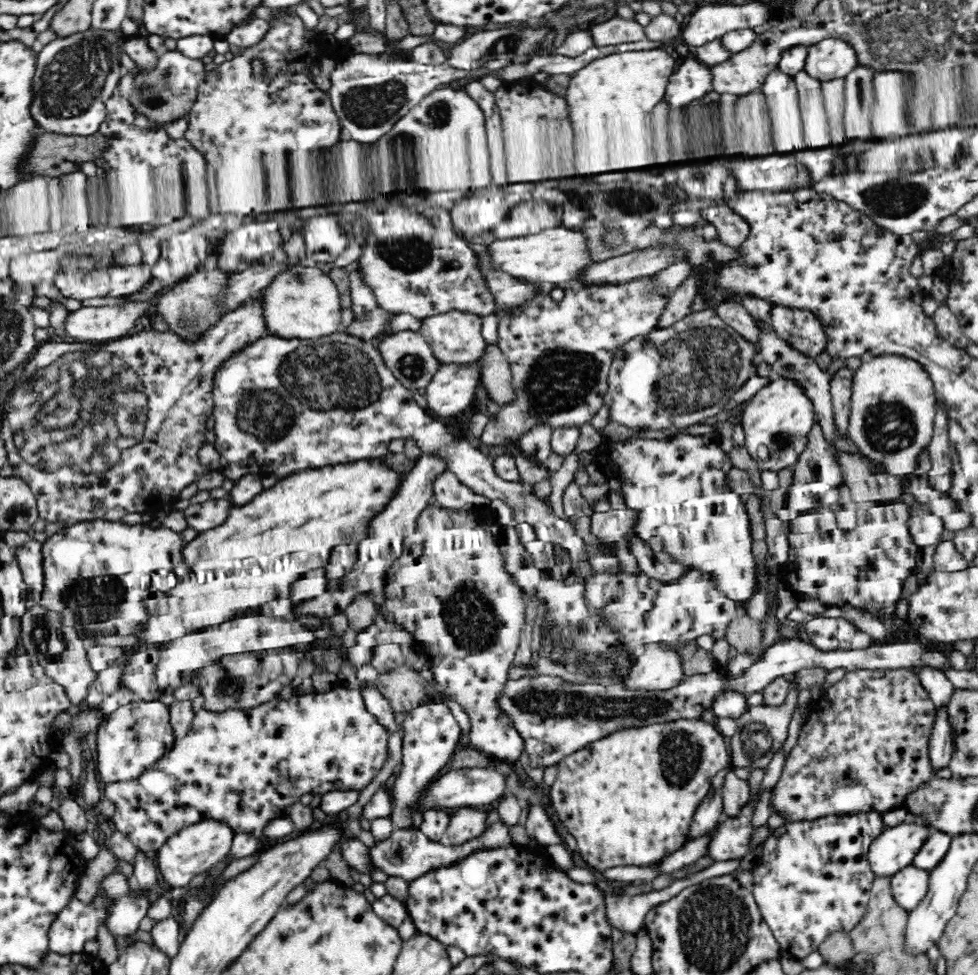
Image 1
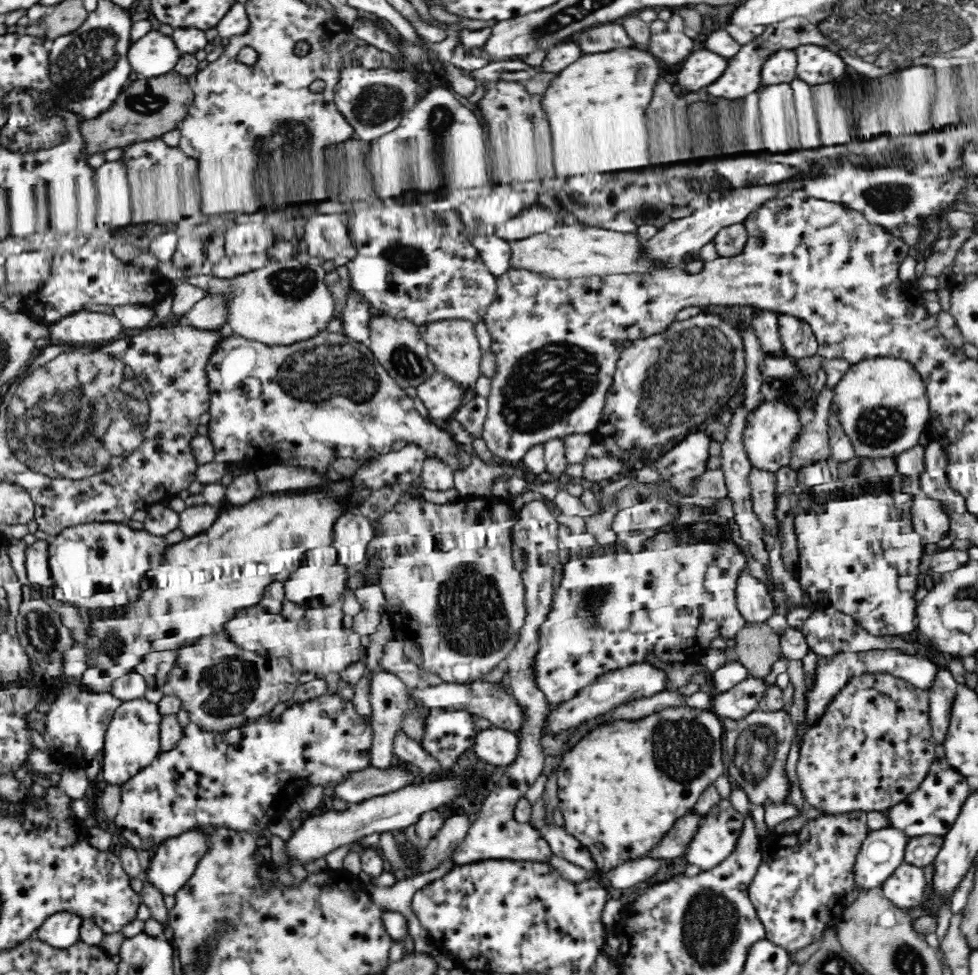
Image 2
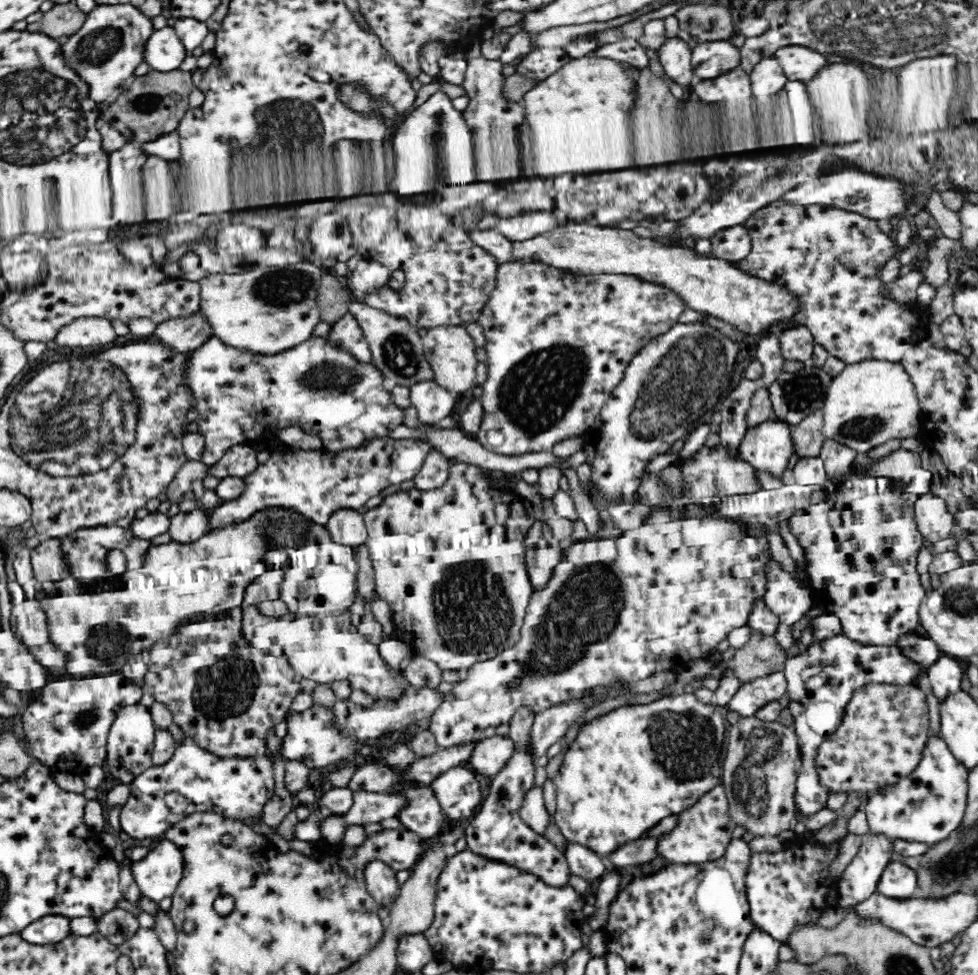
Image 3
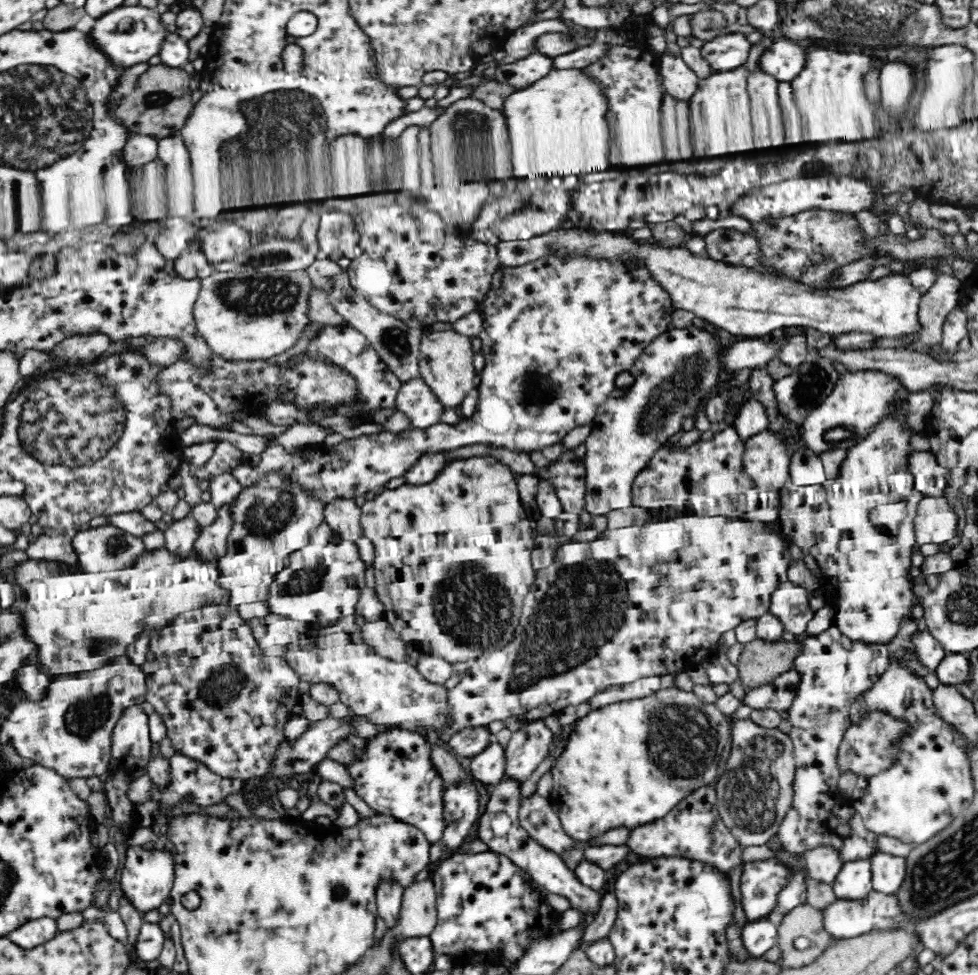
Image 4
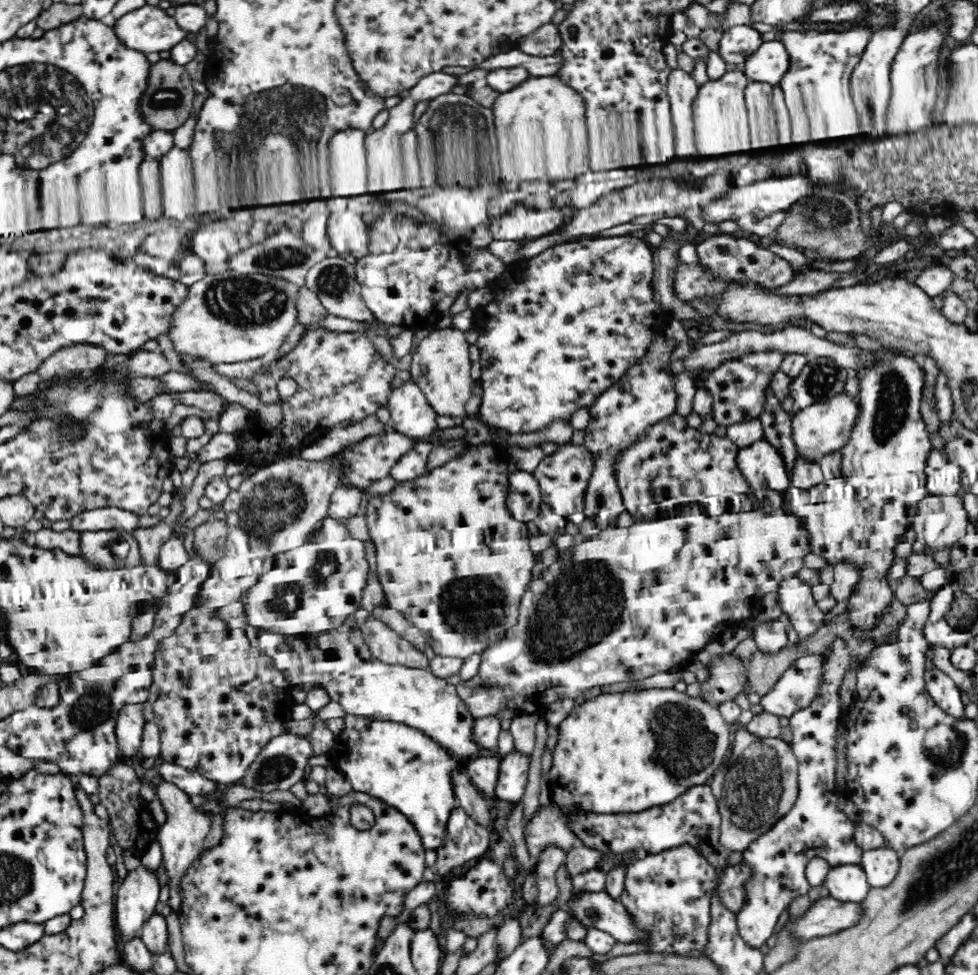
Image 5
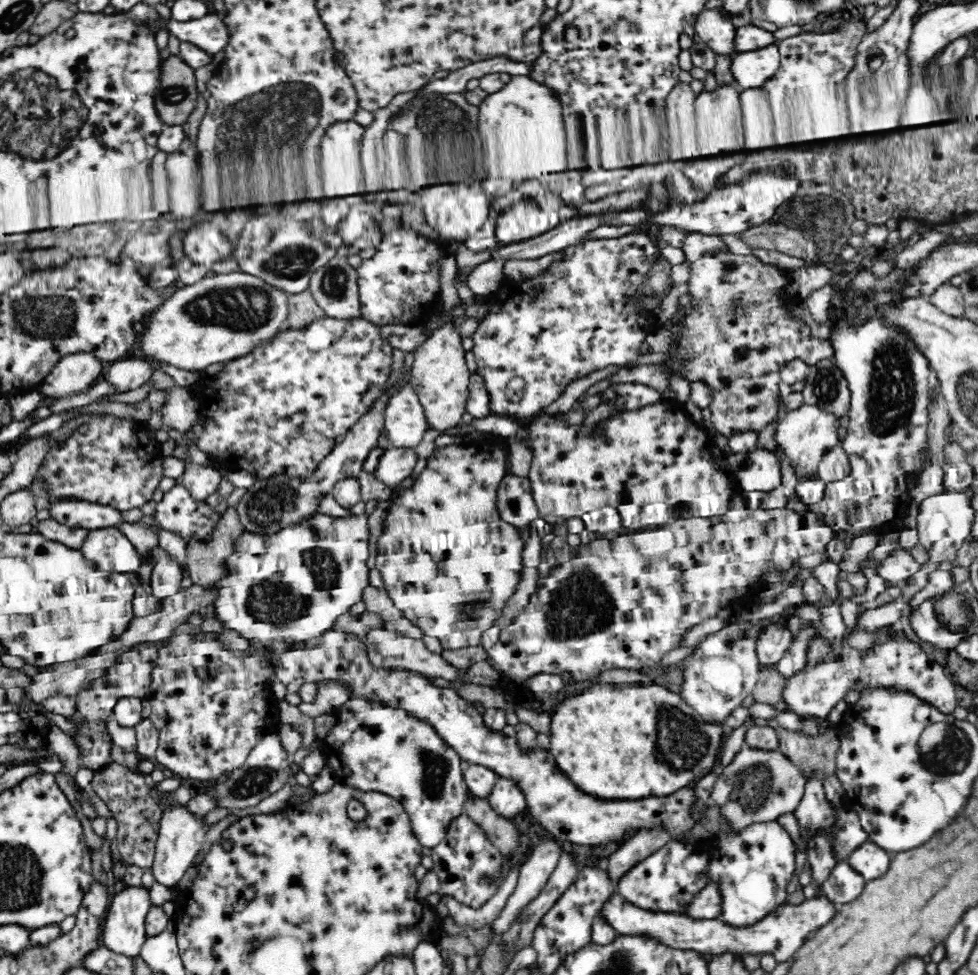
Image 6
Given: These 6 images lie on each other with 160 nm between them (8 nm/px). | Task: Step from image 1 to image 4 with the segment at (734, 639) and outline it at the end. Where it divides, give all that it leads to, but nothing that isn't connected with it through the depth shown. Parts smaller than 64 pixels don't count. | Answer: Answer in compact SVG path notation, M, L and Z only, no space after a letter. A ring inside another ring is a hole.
M760 638L748 642L744 648L742 648L740 660L736 662L739 683L741 683L746 689L751 689L774 680L776 675L792 670L792 660L800 654L800 650L802 650L802 642L804 642L804 640L801 642L786 642L784 640L768 642Z

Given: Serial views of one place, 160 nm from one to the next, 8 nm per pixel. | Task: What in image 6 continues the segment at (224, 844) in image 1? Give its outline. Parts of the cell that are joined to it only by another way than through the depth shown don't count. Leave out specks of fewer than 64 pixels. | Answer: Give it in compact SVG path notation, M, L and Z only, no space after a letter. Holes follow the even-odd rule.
M141 883L125 886L121 892L114 895L108 912L106 912L104 927L102 928L102 944L118 954L127 957L136 956L148 937L145 931L145 922L152 906L150 889L146 886L142 886Z

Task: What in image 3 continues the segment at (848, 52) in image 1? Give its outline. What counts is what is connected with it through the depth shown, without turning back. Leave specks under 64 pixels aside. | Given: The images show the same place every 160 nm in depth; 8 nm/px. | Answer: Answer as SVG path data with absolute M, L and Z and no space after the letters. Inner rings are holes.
M783 46L775 51L787 80L810 82L828 66L826 56L806 46Z

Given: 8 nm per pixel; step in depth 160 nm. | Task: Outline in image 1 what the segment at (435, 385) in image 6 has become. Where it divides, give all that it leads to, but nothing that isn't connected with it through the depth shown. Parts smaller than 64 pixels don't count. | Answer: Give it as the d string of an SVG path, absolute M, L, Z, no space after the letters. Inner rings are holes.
M451 310L448 312L434 313L432 316L427 316L421 320L420 333L430 343L430 347L434 351L434 356L438 357L440 364L451 363L471 363L483 356L487 346L482 337L482 317L472 312Z

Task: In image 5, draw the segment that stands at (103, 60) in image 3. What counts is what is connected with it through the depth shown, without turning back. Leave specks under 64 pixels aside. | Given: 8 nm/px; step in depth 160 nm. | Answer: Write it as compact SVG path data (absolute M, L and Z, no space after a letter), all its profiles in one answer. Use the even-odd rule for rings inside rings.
M144 5L118 18L111 29L126 48L150 54L164 52L188 36L159 6Z

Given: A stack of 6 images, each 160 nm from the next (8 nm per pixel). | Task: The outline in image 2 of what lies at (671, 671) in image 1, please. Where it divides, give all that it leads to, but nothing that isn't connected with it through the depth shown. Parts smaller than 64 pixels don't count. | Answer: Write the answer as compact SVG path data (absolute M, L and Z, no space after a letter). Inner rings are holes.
M647 661L626 665L617 671L606 672L606 675L596 679L594 684L579 690L572 700L558 703L558 708L548 714L544 728L558 734L566 730L566 728L577 727L582 722L590 720L590 718L610 712L612 708L627 700L649 697L656 694L656 692L662 692L666 688L666 678L666 672L663 669Z

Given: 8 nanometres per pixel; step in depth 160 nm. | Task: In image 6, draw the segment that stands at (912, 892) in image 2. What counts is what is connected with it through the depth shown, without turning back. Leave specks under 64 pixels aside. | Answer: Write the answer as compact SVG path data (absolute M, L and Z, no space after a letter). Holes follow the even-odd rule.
M870 840L854 851L847 861L867 881L882 878L888 872L888 868L890 868L894 858L894 854L888 853L887 850L880 848Z

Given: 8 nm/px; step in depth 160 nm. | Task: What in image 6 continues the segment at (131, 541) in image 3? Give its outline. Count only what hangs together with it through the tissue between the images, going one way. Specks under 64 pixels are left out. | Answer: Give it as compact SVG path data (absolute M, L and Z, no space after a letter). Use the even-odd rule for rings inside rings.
M118 527L89 531L80 551L93 567L103 571L125 573L142 566L136 547Z

